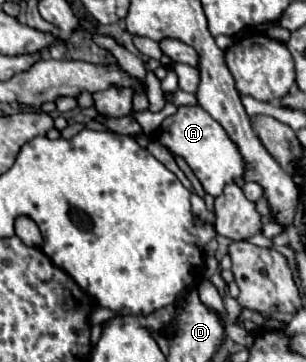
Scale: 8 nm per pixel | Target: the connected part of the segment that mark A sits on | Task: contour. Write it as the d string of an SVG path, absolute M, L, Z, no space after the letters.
M181 105L181 107L177 107L177 113L169 115L161 123L159 141L173 155L181 155L189 163L189 167L193 169L193 173L201 181L203 189L207 193L211 193L213 197L221 195L225 185L235 183L237 177L245 179L247 165L245 165L245 159L241 157L239 147L231 141L227 131L199 105L191 105L191 107Z

